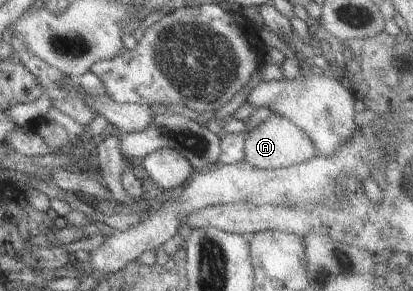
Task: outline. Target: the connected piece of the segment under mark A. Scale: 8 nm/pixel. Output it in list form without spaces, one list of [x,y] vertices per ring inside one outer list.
[[[271,113],[245,135],[242,160],[253,168],[263,170],[285,168],[295,166],[314,156],[315,147],[309,137],[296,124],[278,114]]]

